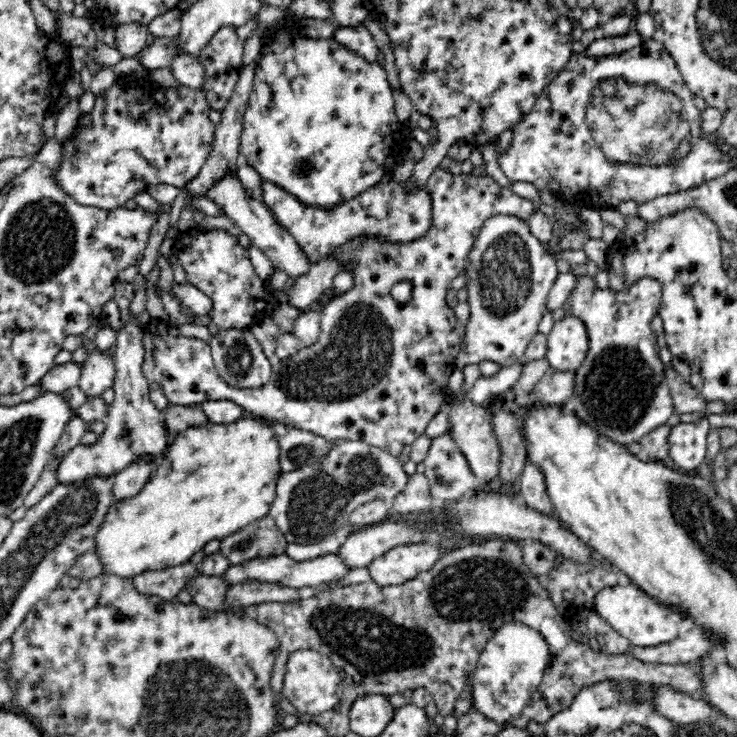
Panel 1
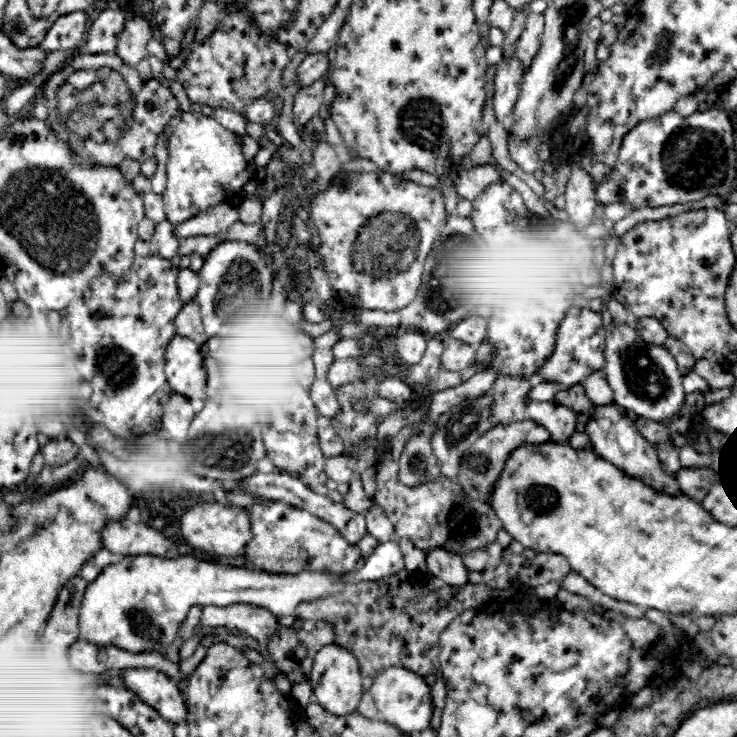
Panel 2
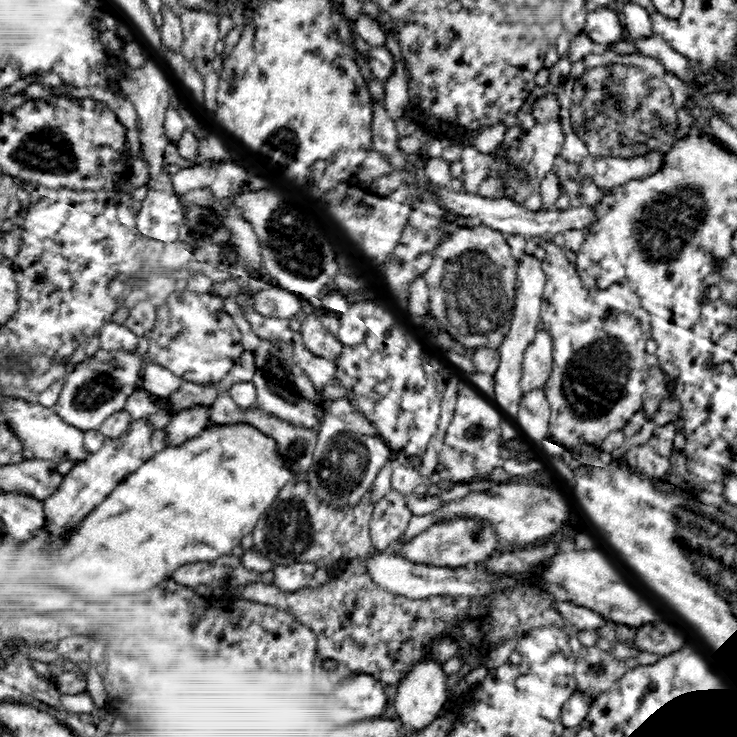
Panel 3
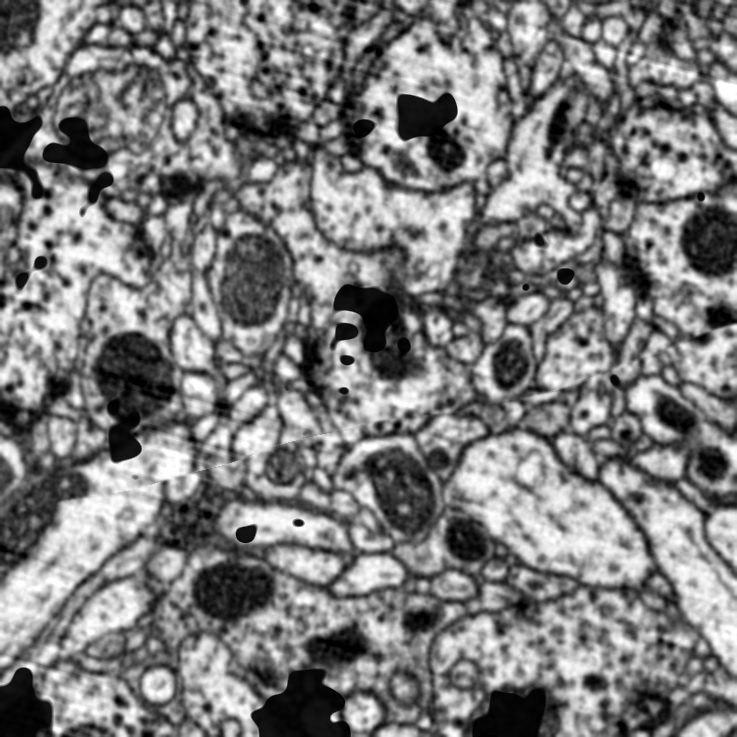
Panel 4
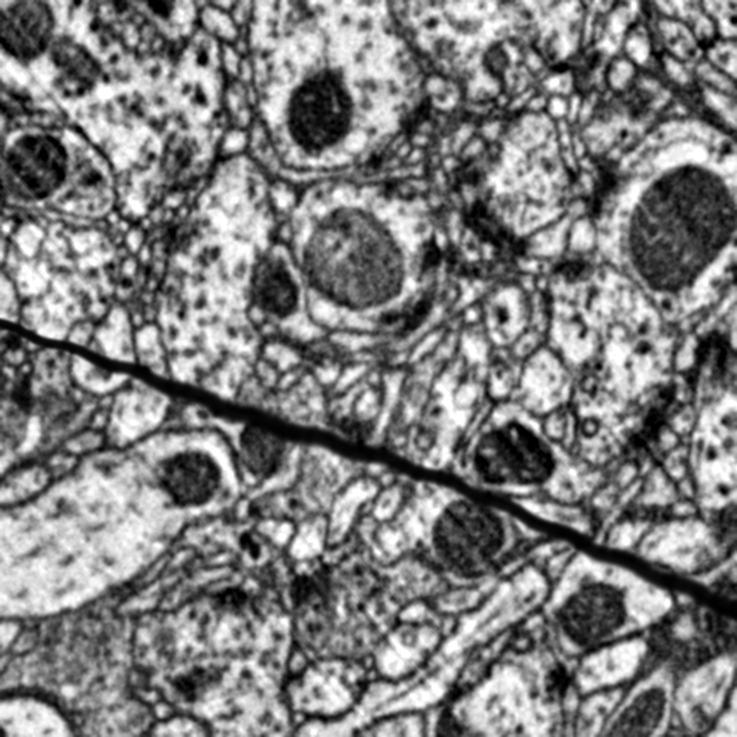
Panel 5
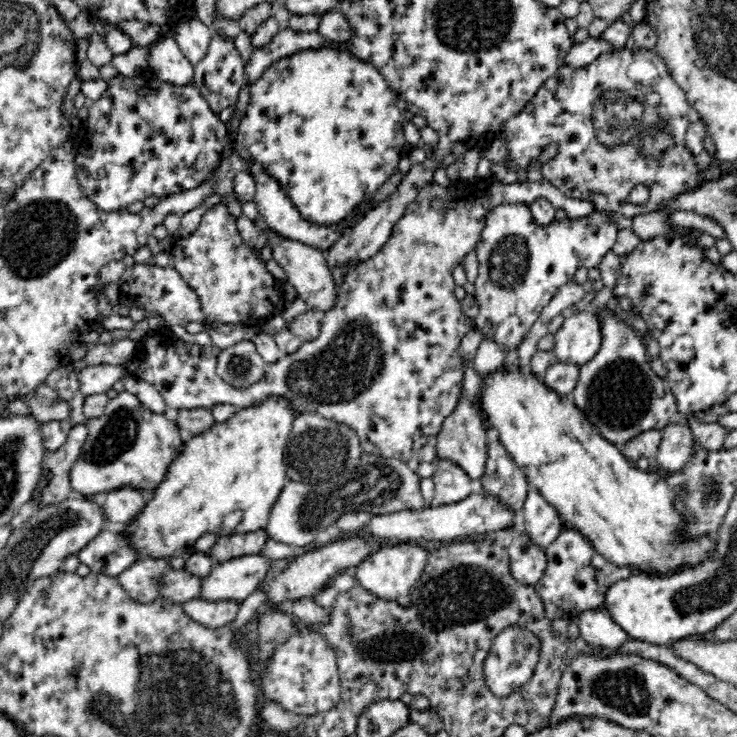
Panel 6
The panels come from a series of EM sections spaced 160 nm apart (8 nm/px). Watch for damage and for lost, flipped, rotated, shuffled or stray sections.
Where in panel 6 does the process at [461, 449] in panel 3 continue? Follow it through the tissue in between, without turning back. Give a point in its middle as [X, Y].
[452, 483]

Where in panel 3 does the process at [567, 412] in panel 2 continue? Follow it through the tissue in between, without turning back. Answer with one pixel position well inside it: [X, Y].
[184, 425]

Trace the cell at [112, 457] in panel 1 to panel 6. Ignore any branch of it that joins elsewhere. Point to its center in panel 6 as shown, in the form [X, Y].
[129, 447]

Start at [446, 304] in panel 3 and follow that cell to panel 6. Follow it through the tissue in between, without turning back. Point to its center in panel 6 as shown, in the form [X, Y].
[523, 266]

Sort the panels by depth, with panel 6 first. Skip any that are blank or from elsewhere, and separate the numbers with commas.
6, 1, 4, 3, 2, 5

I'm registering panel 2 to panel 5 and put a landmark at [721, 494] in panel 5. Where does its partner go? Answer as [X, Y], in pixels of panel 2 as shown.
[10, 482]

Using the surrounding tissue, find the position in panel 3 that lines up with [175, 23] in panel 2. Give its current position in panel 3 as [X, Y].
[540, 27]

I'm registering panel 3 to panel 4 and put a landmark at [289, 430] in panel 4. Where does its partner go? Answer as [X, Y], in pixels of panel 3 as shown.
[485, 428]

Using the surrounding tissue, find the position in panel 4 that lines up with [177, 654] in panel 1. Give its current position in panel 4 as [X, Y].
[544, 658]

